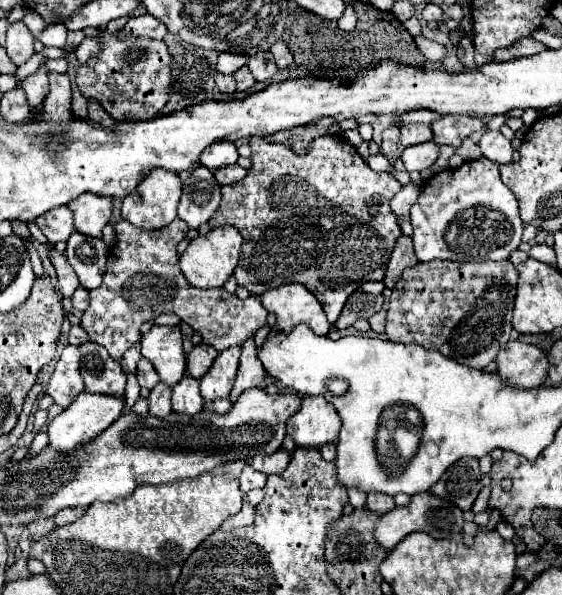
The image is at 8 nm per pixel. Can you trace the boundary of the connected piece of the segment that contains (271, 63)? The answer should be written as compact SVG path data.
M271 52L255 54L253 58L249 58L247 66L249 66L249 70L251 70L251 74L255 76L257 82L267 82L267 80L271 80L271 78L277 74L277 70L279 70Z

